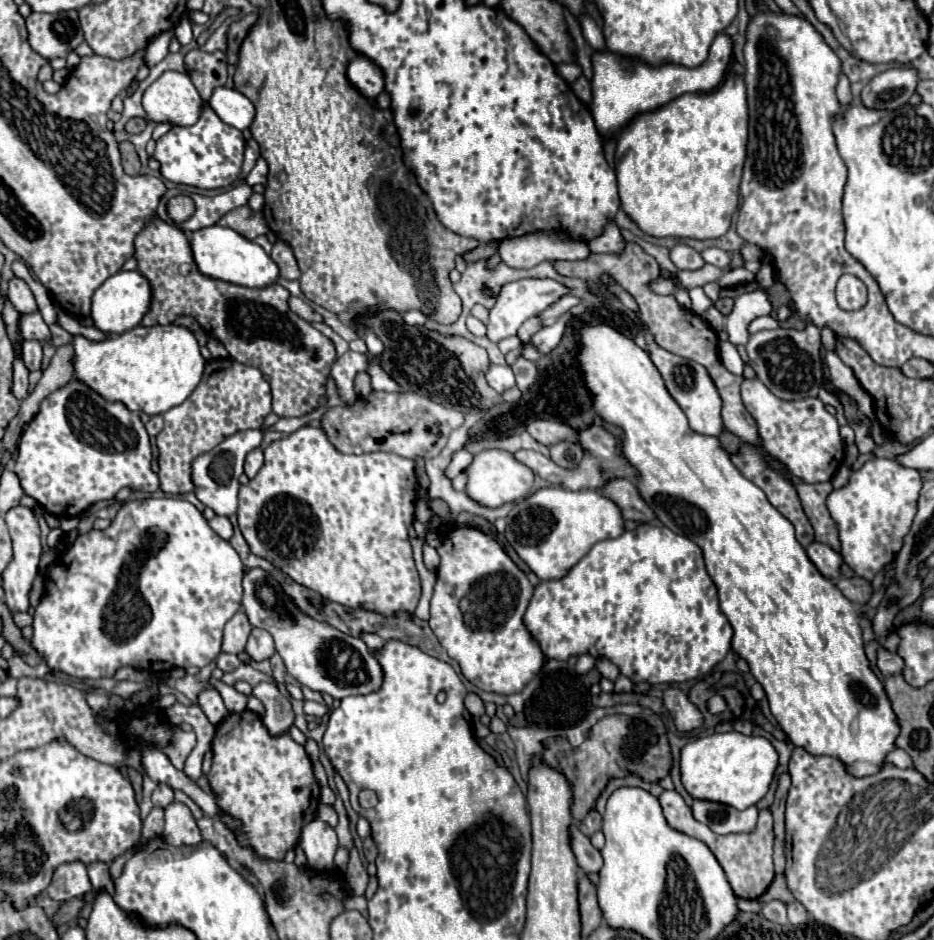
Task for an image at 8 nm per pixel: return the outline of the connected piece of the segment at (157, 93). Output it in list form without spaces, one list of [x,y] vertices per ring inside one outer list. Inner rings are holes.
[[[166,71],[146,89],[142,105],[154,123],[194,125],[204,101],[186,73]]]

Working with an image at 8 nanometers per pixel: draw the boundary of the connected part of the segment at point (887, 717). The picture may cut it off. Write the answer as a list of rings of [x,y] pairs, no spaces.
[[[576,323],[574,329],[578,331],[578,339],[580,339],[580,353],[578,353],[578,363],[580,363],[580,371],[584,375],[586,387],[590,389],[590,393],[594,395],[594,411],[608,423],[614,423],[622,429],[624,433],[624,455],[628,457],[628,461],[640,471],[640,479],[636,479],[636,487],[640,489],[640,495],[644,497],[644,501],[648,501],[648,505],[654,509],[654,513],[658,515],[658,519],[672,529],[674,533],[680,533],[688,539],[692,539],[702,551],[704,551],[704,561],[706,561],[706,569],[708,575],[712,577],[712,581],[718,587],[718,597],[720,597],[720,607],[722,613],[728,617],[732,629],[734,629],[734,639],[732,639],[732,649],[744,657],[750,665],[752,675],[756,677],[756,681],[764,687],[768,703],[770,703],[770,711],[776,717],[776,721],[780,723],[782,731],[790,737],[790,741],[796,747],[802,747],[804,751],[812,753],[812,755],[828,755],[828,757],[836,757],[844,763],[846,773],[852,777],[868,777],[878,773],[884,765],[886,765],[886,755],[892,753],[896,749],[896,737],[900,735],[900,723],[898,717],[892,709],[892,703],[886,695],[884,683],[876,677],[876,673],[870,669],[870,661],[864,653],[864,641],[862,641],[862,631],[858,625],[858,613],[854,609],[854,603],[848,601],[832,581],[828,581],[814,565],[812,561],[808,561],[808,555],[804,551],[804,547],[796,541],[794,537],[794,527],[792,523],[768,501],[766,493],[754,485],[752,481],[748,481],[730,461],[728,453],[720,447],[720,441],[716,437],[706,437],[700,435],[696,431],[690,429],[688,419],[684,415],[684,411],[676,405],[676,401],[672,399],[672,395],[668,393],[668,389],[664,387],[664,381],[660,377],[660,373],[656,373],[656,367],[652,365],[650,357],[646,351],[642,351],[632,339],[620,335],[616,329],[608,327],[608,325],[592,325],[586,327],[582,323]]]

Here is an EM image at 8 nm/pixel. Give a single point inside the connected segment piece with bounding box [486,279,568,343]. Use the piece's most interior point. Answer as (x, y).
(517, 302)

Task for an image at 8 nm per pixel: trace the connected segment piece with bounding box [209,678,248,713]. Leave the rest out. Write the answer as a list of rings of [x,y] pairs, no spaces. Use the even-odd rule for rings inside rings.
[[[213,678],[209,680],[209,685],[216,687],[220,691],[220,695],[222,695],[222,699],[224,699],[224,703],[226,703],[226,707],[228,707],[230,713],[236,713],[236,711],[244,711],[246,709],[248,697],[242,695],[242,693],[238,693],[234,687],[230,687],[230,685],[226,685],[226,683]]]

